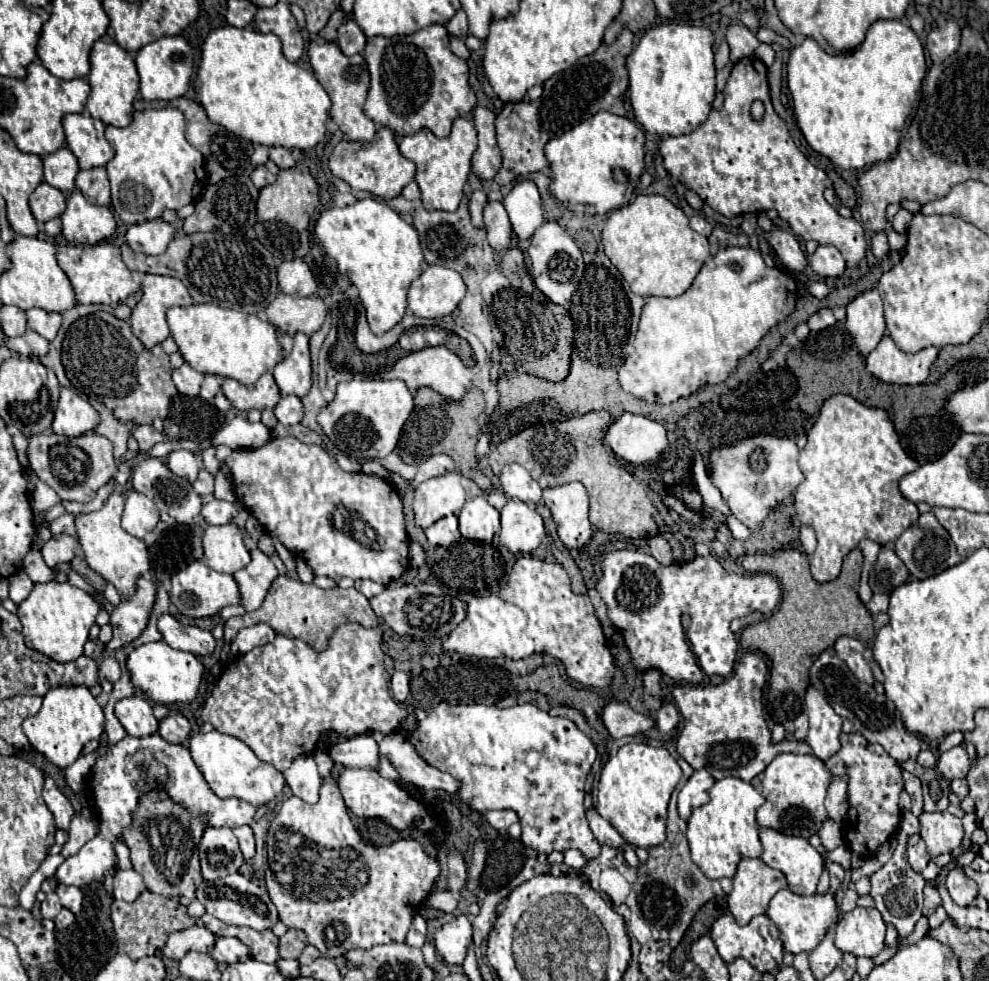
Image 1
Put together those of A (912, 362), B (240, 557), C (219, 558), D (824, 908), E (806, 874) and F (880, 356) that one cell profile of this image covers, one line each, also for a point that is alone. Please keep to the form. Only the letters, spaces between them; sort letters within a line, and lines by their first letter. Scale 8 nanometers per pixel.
A F
B C
D
E

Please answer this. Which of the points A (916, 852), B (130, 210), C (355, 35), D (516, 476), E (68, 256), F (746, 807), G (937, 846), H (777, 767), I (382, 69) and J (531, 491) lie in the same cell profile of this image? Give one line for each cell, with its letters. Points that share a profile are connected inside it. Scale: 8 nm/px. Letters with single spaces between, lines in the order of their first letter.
A
B
C
D J
E
F
G
H
I

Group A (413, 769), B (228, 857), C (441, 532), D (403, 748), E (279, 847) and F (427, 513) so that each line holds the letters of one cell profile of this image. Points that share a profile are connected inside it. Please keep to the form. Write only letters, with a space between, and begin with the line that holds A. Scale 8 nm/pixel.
A D
B
C
E
F

